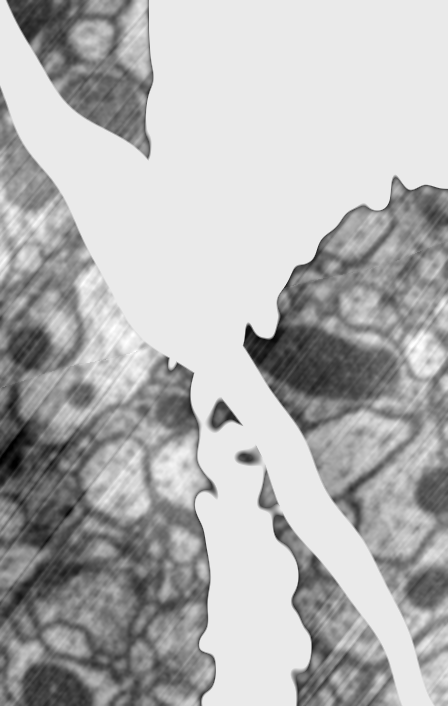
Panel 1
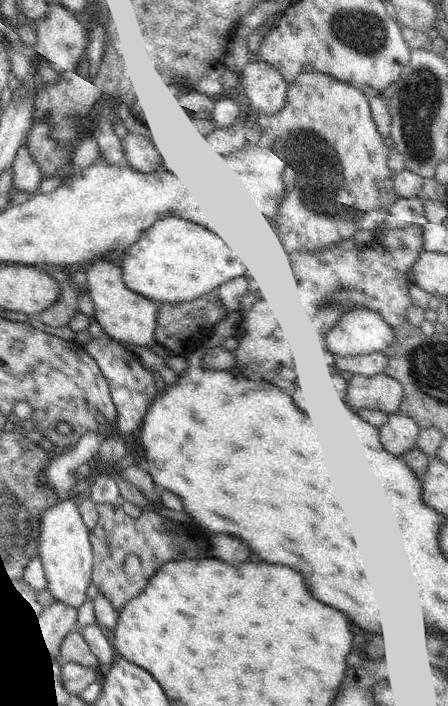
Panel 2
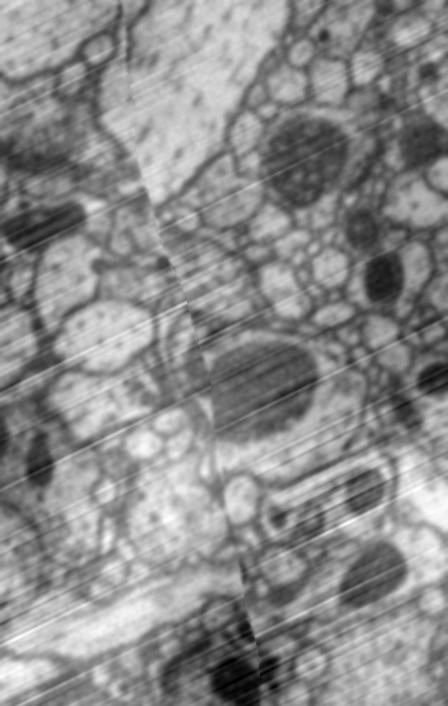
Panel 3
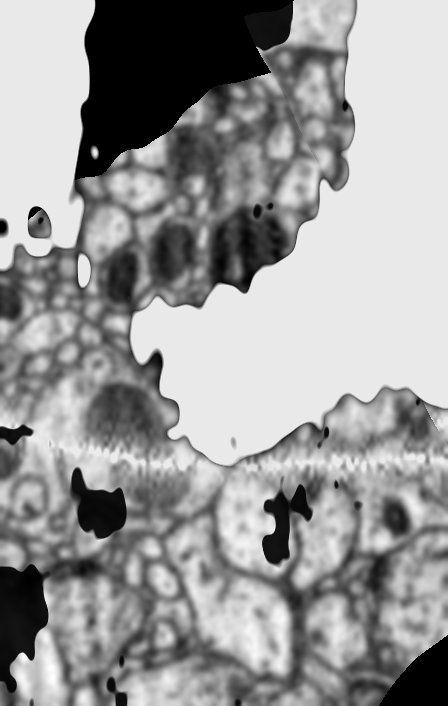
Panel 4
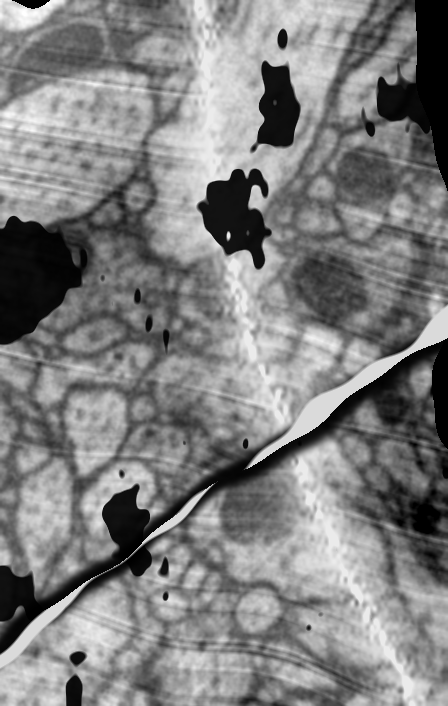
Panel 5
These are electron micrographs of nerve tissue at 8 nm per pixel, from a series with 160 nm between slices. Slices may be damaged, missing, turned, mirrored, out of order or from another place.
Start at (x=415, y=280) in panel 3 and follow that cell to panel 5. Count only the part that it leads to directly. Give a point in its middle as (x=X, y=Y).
(x=421, y=374)

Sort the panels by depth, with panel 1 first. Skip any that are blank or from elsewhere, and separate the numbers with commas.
1, 2, 4, 3, 5

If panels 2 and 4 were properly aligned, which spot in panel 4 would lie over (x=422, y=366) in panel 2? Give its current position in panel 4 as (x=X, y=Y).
(x=243, y=280)

